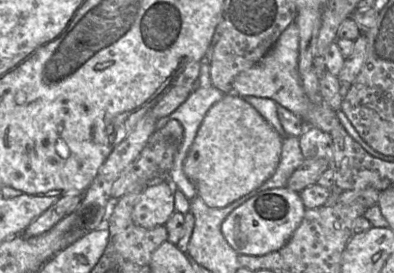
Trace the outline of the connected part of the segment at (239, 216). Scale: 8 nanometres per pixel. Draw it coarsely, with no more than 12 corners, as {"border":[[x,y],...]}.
{"border":[[267,189],[235,208],[221,232],[238,255],[288,242],[299,193]]}

